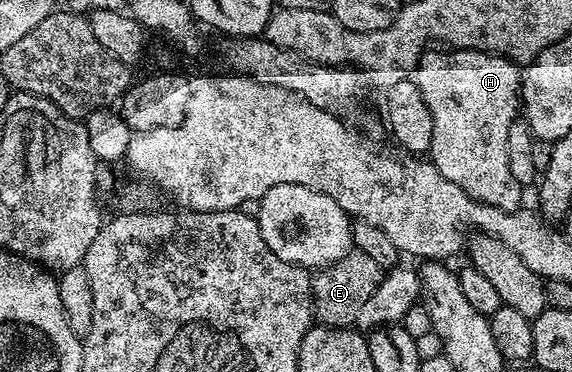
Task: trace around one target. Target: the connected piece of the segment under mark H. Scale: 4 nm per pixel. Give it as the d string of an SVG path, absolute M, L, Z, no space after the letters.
M431 46L419 59L413 79L433 114L431 163L474 200L506 212L516 211L525 188L509 170L507 143L509 126L521 112L520 65L496 52Z

